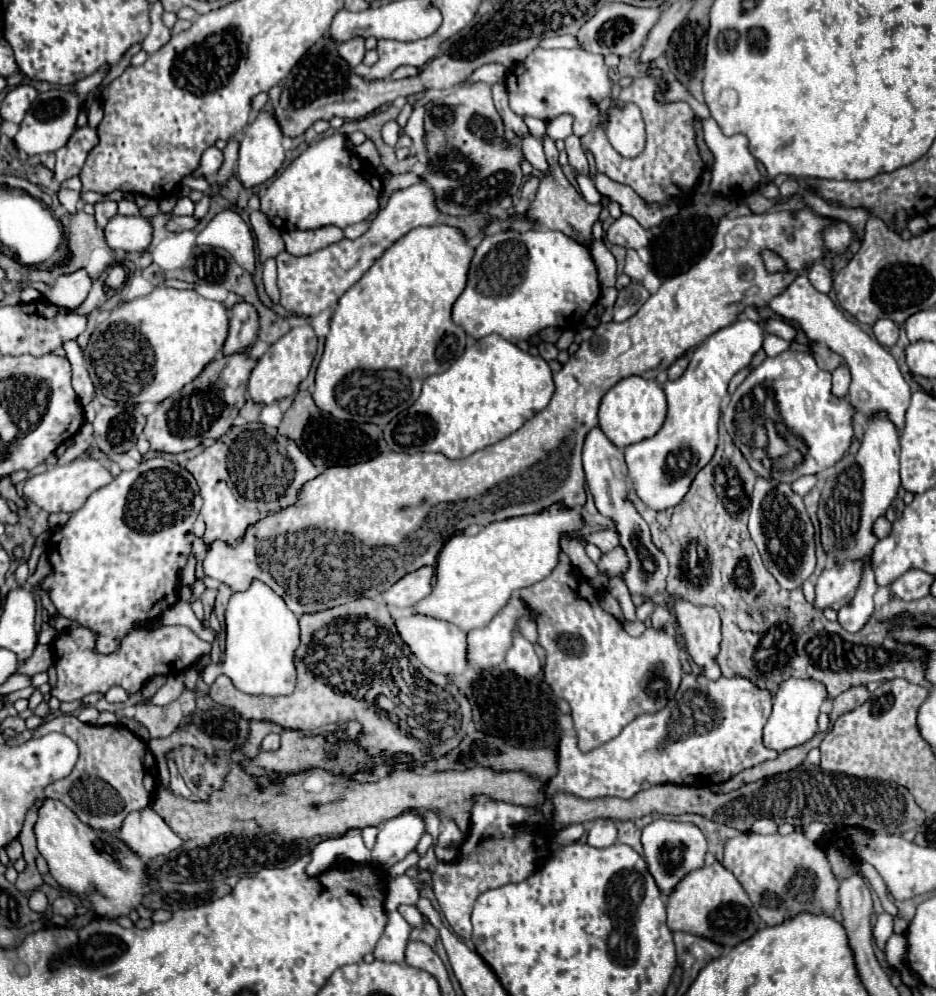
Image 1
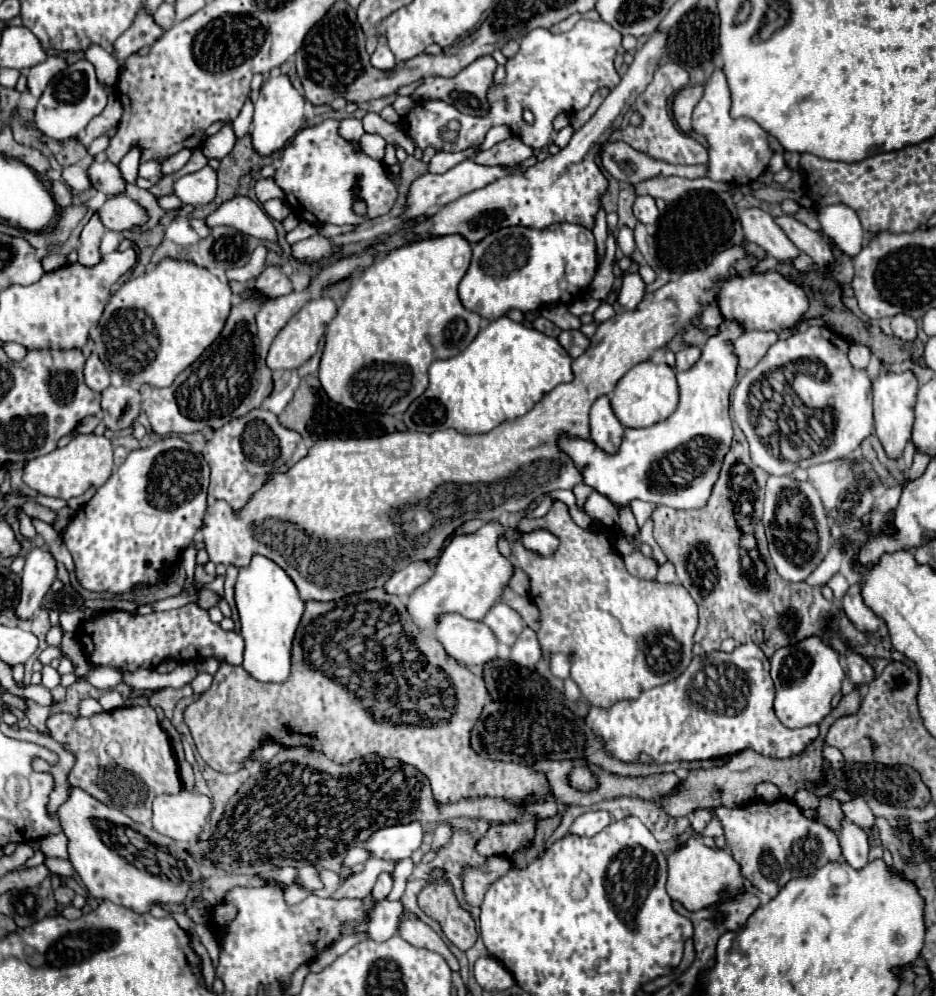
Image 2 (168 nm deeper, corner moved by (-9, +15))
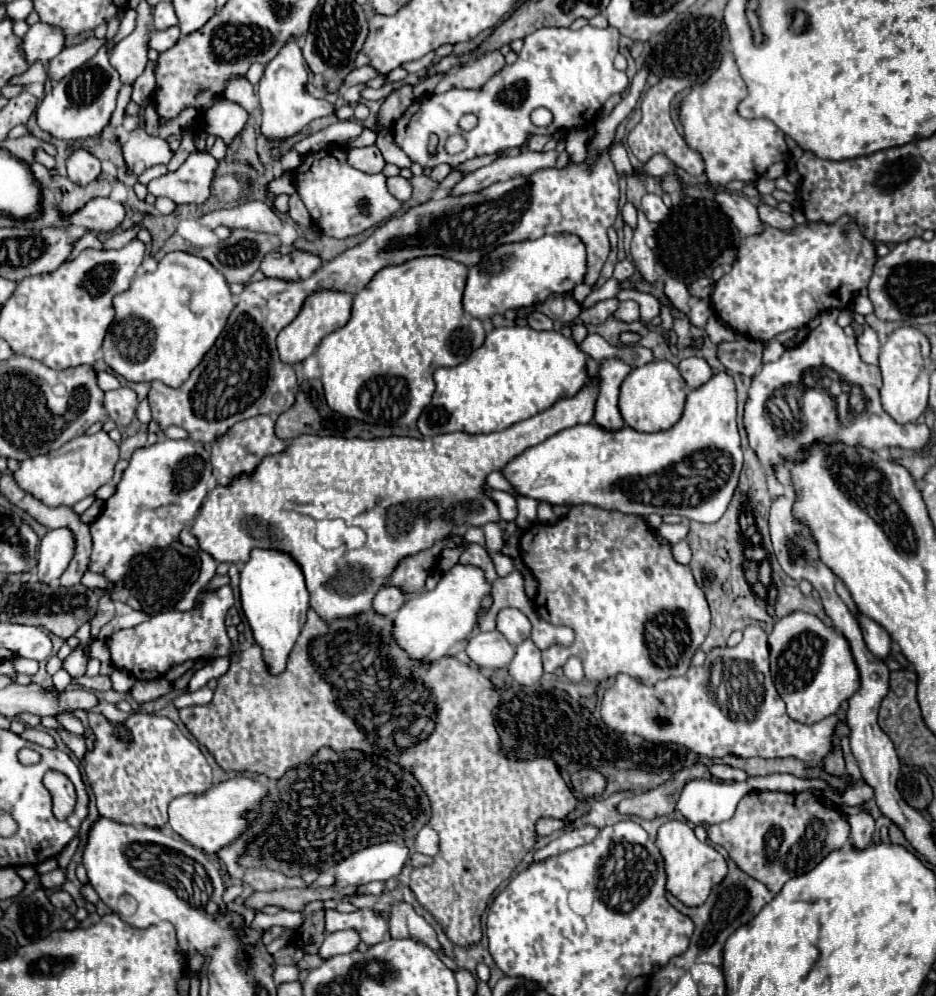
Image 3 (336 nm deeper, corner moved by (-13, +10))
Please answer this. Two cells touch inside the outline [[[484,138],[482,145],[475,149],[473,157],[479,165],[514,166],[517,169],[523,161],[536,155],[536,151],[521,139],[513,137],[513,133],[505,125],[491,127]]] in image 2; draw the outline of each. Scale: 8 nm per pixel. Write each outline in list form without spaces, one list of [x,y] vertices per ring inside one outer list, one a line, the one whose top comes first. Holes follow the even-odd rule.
[[[497,125],[496,127],[491,127],[488,133],[486,133],[485,140],[482,145],[479,145],[475,149],[475,155],[478,155],[483,150],[488,150],[494,147],[494,145],[500,141],[513,137],[513,133],[505,125]]]
[[[511,137],[496,143],[491,149],[481,151],[473,160],[479,165],[514,166],[517,169],[519,164],[533,155],[536,155],[535,150],[525,145],[521,139]]]

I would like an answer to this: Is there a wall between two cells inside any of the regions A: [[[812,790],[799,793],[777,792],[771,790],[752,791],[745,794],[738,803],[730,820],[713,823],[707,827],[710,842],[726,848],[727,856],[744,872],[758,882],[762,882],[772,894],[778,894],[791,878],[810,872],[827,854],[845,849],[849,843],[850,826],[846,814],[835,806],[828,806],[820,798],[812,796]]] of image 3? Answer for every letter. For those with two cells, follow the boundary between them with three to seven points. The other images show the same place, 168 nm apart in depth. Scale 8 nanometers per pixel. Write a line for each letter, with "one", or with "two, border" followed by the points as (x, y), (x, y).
A: one

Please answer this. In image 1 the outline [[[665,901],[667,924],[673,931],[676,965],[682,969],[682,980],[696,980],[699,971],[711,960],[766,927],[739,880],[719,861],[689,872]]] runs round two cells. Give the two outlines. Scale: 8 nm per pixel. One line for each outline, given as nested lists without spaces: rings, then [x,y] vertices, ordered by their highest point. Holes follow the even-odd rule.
[[[719,861],[689,872],[689,875],[677,884],[676,891],[666,897],[665,901],[667,924],[671,931],[700,936],[721,945],[725,950],[749,940],[766,927],[739,880]]]
[[[673,932],[673,938],[676,950],[676,965],[682,969],[682,980],[696,980],[699,971],[705,968],[711,960],[715,960],[725,953],[725,948],[721,945],[688,932]]]

